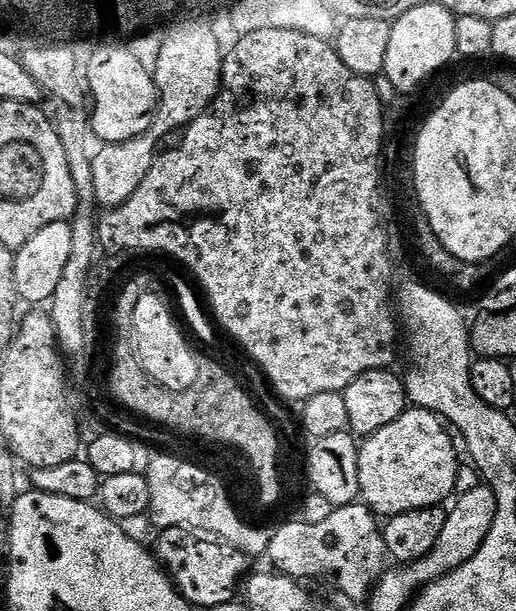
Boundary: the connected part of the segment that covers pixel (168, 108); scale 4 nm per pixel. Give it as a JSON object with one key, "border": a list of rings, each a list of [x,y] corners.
{"border":[[[200,18],[178,22],[178,27],[161,43],[161,56],[157,59],[157,67],[152,68],[153,81],[159,92],[159,104],[152,126],[131,141],[110,143],[94,154],[91,181],[95,185],[96,202],[102,208],[121,208],[143,185],[143,177],[147,177],[153,168],[153,162],[157,160],[162,146],[161,139],[167,138],[176,127],[188,128],[190,123],[205,114],[209,104],[217,98],[221,89],[223,62],[221,39],[213,32],[211,24],[200,23],[197,19]]]}

